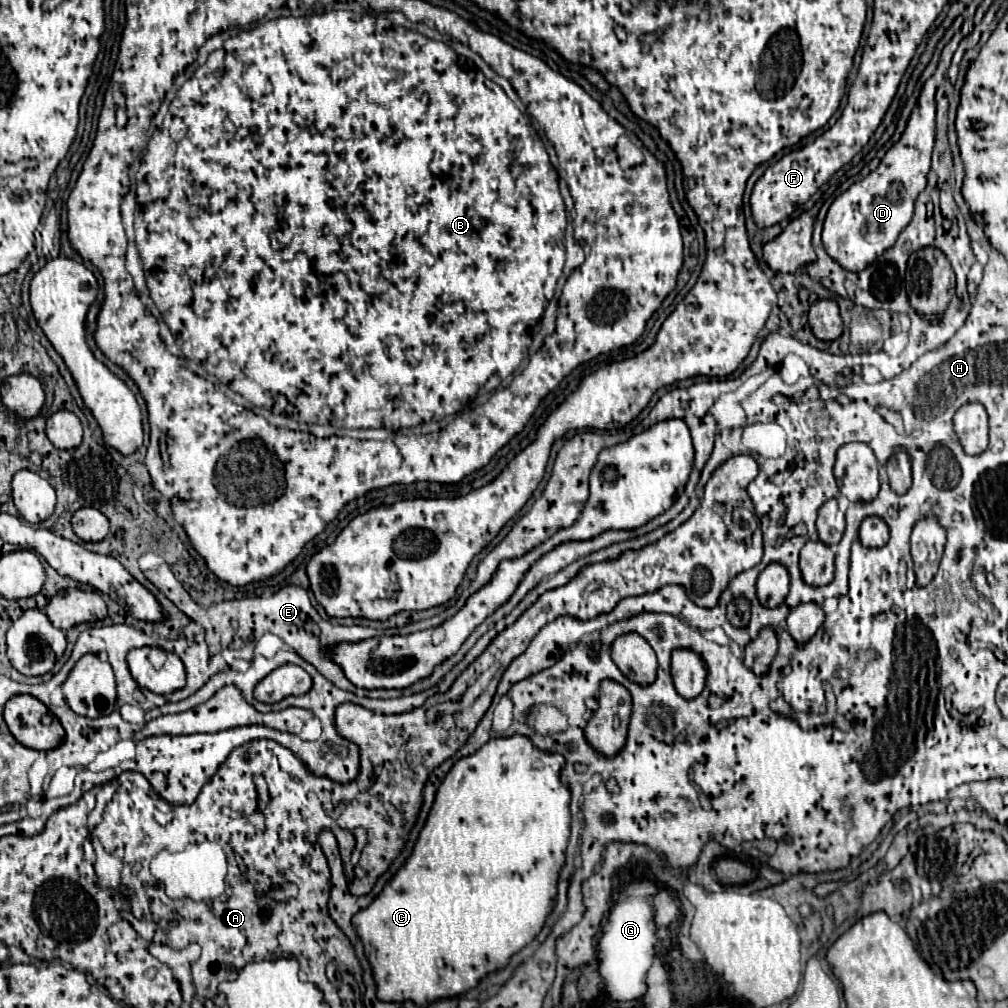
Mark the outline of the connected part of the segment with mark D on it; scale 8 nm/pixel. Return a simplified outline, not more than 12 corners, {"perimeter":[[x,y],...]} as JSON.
{"perimeter":[[956,34],[902,138],[832,202],[824,250],[862,272],[894,246],[926,188],[934,94]]}

